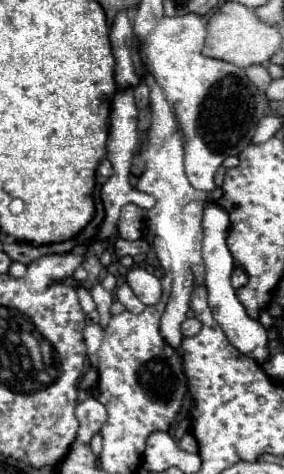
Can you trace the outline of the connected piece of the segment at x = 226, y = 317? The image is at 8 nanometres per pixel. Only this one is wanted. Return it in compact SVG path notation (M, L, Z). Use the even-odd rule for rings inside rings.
M214 200L206 202L204 206L204 218L202 218L202 228L204 228L204 240L202 240L202 258L204 258L204 266L206 266L206 288L208 288L208 302L212 308L212 314L216 318L216 322L220 324L220 328L224 330L224 334L228 336L228 340L248 358L264 364L268 360L268 334L264 330L264 326L258 320L252 320L244 306L238 302L236 298L236 290L230 284L230 276L234 270L234 258L226 246L226 236L228 236L228 228L230 228L230 216L228 212Z

